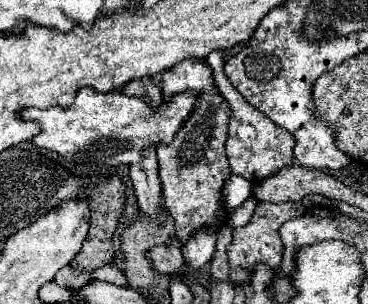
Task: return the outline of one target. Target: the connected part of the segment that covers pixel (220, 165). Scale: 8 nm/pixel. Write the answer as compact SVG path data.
M182 61L176 69L172 69L172 73L164 73L162 83L162 95L166 101L170 101L172 95L188 89L202 91L194 113L176 133L174 141L156 149L164 207L168 207L168 213L176 225L176 237L184 245L198 229L222 227L228 221L228 213L222 205L222 187L230 177L230 165L226 157L228 103L218 93L206 61Z

